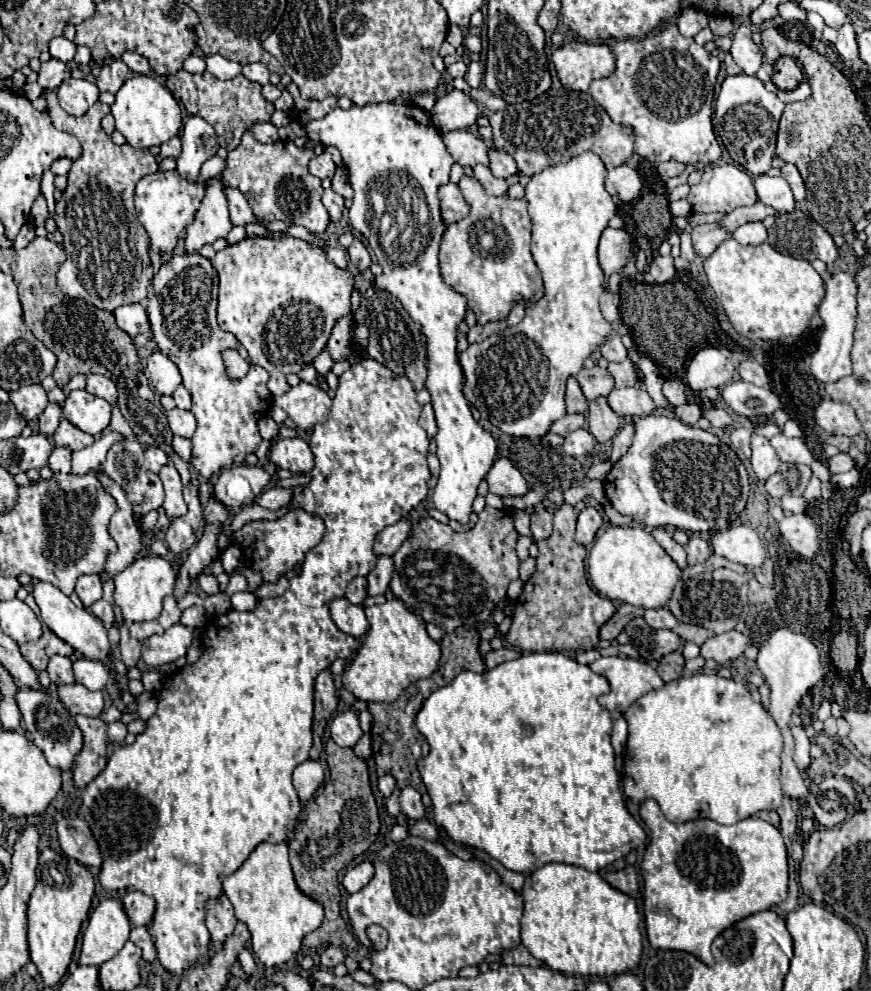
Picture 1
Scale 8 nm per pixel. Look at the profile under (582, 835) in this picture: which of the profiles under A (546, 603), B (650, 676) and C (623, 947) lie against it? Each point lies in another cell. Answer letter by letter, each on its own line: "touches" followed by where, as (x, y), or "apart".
A: touches (548, 651)
B: touches (608, 686)
C: touches (564, 863)

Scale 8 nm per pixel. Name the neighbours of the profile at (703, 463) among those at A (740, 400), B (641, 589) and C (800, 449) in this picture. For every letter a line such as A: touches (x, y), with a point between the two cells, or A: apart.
A: apart
B: touches (641, 524)
C: apart

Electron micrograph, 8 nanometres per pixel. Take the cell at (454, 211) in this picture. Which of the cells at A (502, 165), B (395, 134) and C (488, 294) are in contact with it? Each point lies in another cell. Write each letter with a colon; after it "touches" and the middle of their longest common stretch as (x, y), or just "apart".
A: apart
B: touches (439, 205)
C: touches (465, 201)

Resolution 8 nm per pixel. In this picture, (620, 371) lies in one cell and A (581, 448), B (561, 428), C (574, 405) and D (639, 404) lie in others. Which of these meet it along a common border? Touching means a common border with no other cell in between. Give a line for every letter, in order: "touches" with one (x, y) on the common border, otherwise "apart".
A: apart
B: apart
C: apart
D: touches (627, 386)

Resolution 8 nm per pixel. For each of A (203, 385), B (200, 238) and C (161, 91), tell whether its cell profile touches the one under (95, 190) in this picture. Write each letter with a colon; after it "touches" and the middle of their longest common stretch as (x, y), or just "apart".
A: touches (150, 288)
B: apart
C: touches (136, 147)

